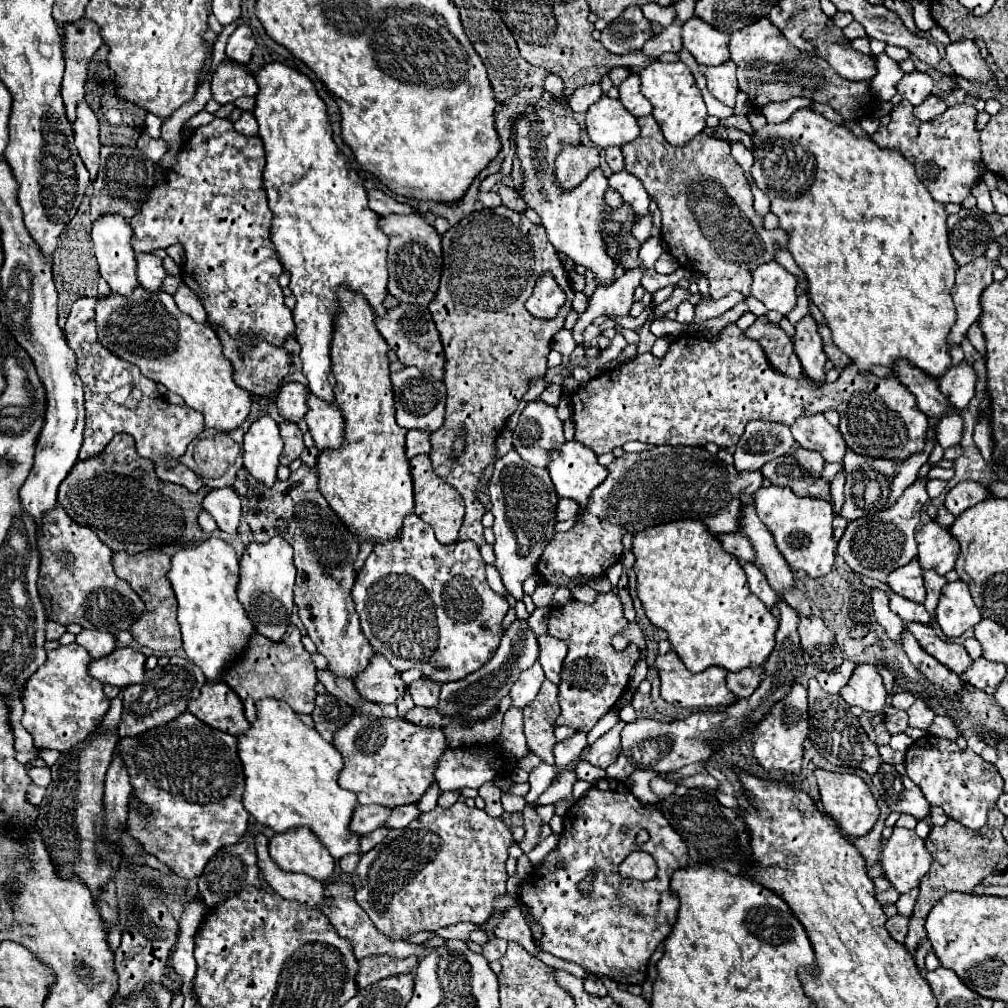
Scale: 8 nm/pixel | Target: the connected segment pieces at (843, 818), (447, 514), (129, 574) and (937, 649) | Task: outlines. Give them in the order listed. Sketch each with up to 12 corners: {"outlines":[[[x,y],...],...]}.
{"outlines":[[[814,769],[822,805],[846,837],[864,837],[880,817],[854,773]],[[410,459],[414,513],[442,545],[458,541],[464,501],[434,475]],[[112,553],[114,573],[146,603],[136,643],[182,647],[164,553]],[[930,625],[906,629],[922,649],[962,675],[974,663],[962,645],[942,641]]]}

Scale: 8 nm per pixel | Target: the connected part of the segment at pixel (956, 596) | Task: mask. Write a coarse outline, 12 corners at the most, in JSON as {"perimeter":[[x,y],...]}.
{"perimeter":[[964,581],[946,583],[934,621],[958,637],[982,619]]}

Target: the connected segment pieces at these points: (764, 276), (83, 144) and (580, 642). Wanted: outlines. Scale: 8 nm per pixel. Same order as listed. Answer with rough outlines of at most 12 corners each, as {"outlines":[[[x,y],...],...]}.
{"outlines":[[[776,261],[752,271],[752,291],[782,315],[796,305],[796,277]],[[78,103],[74,127],[78,153],[94,181],[100,161],[98,119]],[[616,593],[552,607],[568,645],[556,725],[588,733],[620,699],[640,649]]]}

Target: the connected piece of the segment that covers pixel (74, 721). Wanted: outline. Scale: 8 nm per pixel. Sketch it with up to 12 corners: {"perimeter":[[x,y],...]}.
{"perimeter":[[50,651],[22,697],[36,749],[66,751],[110,705],[88,651]]}

